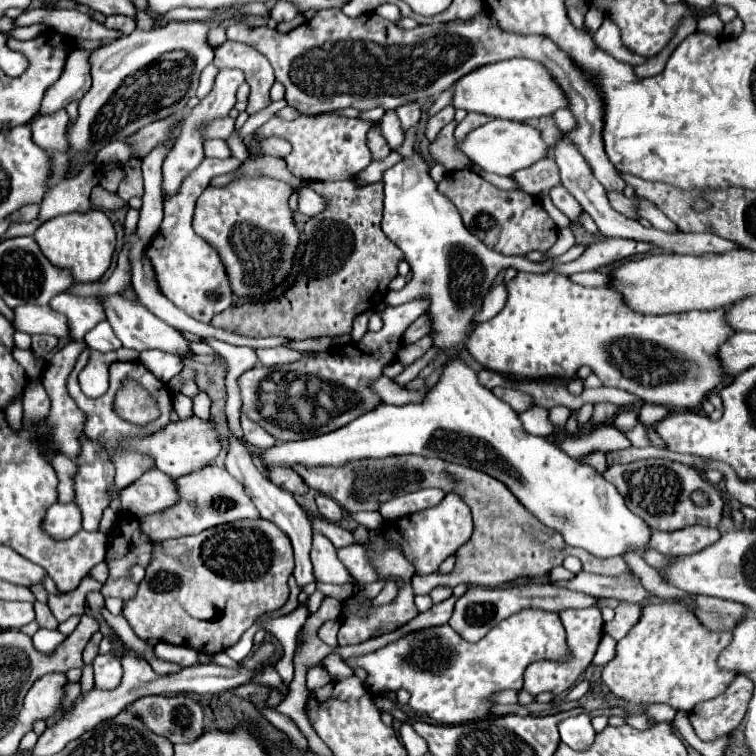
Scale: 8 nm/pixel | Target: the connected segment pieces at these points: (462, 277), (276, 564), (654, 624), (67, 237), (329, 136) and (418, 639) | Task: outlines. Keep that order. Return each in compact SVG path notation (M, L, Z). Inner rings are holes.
M417 154L389 168L383 174L383 184L385 210L381 228L403 250L413 272L413 278L403 290L387 292L385 302L389 306L399 306L427 294L431 298L427 314L433 322L431 330L435 332L435 346L441 350L453 350L459 340L467 338L471 318L479 310L481 300L491 288L499 270L511 266L518 271L547 273L557 264L577 259L586 248L576 243L563 255L543 263L532 262L522 256L503 256L487 248L463 226L457 208L437 192L437 184L431 180L425 160Z
M235 520L207 528L195 536L163 540L155 544L151 564L139 582L137 594L123 604L123 618L141 640L159 640L175 646L191 646L197 652L217 654L239 642L259 614L281 608L289 598L287 580L293 572L291 542L269 520ZM191 564L205 564L215 576L231 578L231 594L219 620L191 620L177 600L179 576Z
M663 600L643 608L641 620L617 642L617 656L603 668L601 682L615 696L631 702L629 712L643 712L637 704L669 704L689 712L695 704L727 690L735 672L717 666L719 652L731 642L731 632L709 632L691 614L687 604Z
M101 210L69 212L43 222L33 238L41 246L43 254L59 268L71 268L75 282L97 282L109 268L115 252L115 230L109 218Z
M335 112L319 114L319 116L299 116L291 122L281 118L271 118L259 130L255 130L257 138L281 136L285 138L293 150L285 156L287 170L301 180L307 182L325 182L325 180L349 180L359 170L371 164L371 152L365 144L367 132L373 128L373 122L361 118L347 118Z
M521 610L499 622L485 638L471 644L463 640L449 624L423 628L401 636L399 640L371 654L345 660L349 668L367 670L365 686L373 694L397 692L405 688L411 694L409 708L423 712L439 724L463 724L487 718L489 708L475 708L475 700L511 688L523 688L523 672L535 660L569 660L565 628L555 612Z

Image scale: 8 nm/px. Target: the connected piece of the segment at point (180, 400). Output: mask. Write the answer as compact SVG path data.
M175 394L173 408L175 408L175 412L179 414L181 420L183 418L189 418L189 416L194 414L192 400L189 396L185 396L185 394Z

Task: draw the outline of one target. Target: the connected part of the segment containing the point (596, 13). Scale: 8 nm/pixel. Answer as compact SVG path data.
M591 4L589 6L589 12L587 12L587 16L585 16L585 26L587 26L587 30L591 30L591 32L595 32L599 26L601 26L601 22L603 22L603 18L605 18L605 14L603 14L603 10L599 8L599 6L595 6L595 4Z

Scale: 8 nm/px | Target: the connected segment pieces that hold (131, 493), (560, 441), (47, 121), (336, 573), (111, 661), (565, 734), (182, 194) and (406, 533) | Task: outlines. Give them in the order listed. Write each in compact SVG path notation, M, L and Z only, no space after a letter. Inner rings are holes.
M157 468L147 470L127 488L119 490L121 510L135 518L151 512L159 512L177 502L177 490L173 478L159 472Z
M605 424L605 426L597 426L591 432L583 432L579 436L557 436L555 444L567 452L571 458L585 458L593 452L615 452L615 450L623 450L629 448L631 442L613 426Z
M65 110L53 114L37 112L29 122L31 138L43 150L67 150L67 140L65 140L67 124L69 116Z
M313 534L311 562L313 562L313 572L317 582L353 584L351 574L347 574L347 568L337 558L337 548L321 534Z
M113 652L105 656L97 656L93 660L93 670L95 670L95 684L101 688L115 688L123 674L121 662Z
M579 714L559 722L557 730L559 730L561 742L571 746L573 750L585 750L595 740L595 730L591 726L589 714Z
M205 158L187 180L183 180L183 188L171 198L165 200L165 218L161 222L159 234L153 238L153 242L147 248L147 256L153 264L159 290L185 314L199 322L209 322L215 314L223 312L233 304L233 290L225 272L225 266L217 254L217 250L195 234L191 220L193 220L193 208L199 194L209 186L211 178L217 174L229 174L233 172L241 162L237 158L217 160L217 158Z
M445 496L435 508L425 508L423 512L415 512L407 518L385 522L383 538L385 548L399 548L401 554L415 566L415 574L431 574L439 568L439 564L453 556L459 546L463 546L473 532L471 512L467 504L459 496Z

